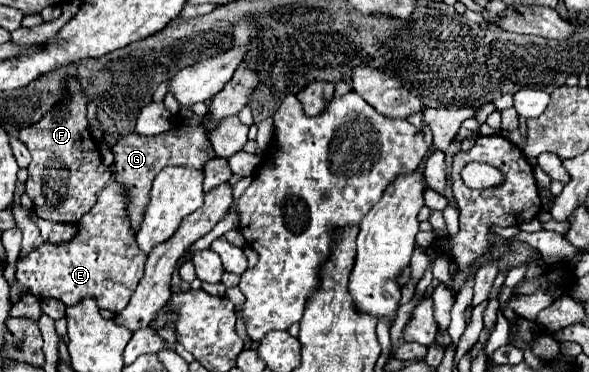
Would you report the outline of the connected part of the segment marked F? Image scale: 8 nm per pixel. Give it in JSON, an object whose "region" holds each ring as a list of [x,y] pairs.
{"region":[[[69,80],[67,102],[59,110],[43,116],[35,126],[27,126],[19,132],[19,140],[25,142],[33,160],[29,164],[29,178],[25,192],[33,200],[35,214],[43,220],[59,224],[75,224],[97,202],[97,192],[111,180],[111,170],[99,166],[97,142],[89,132],[87,100],[79,90],[79,82]]]}

